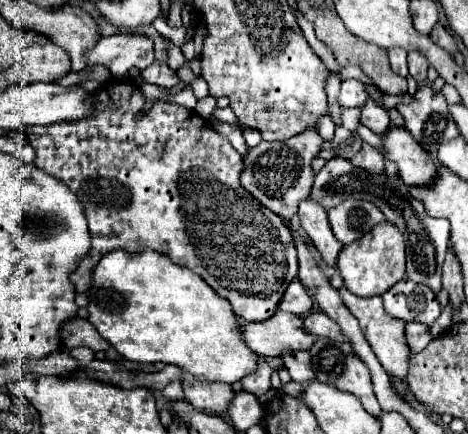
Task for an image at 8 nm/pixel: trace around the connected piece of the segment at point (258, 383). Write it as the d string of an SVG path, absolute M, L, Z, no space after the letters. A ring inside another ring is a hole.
M260 357L258 371L252 373L252 375L248 375L248 377L244 377L242 385L244 385L246 391L250 391L254 395L262 395L262 393L266 393L270 389L270 375L272 375L270 365L266 363L264 357Z

